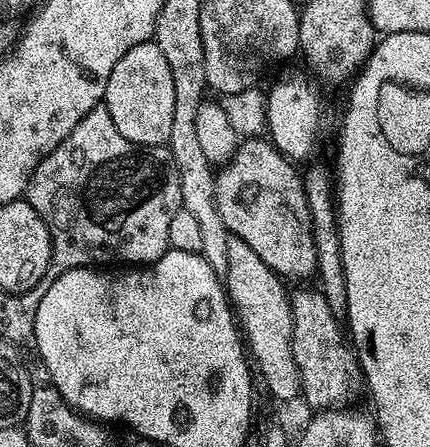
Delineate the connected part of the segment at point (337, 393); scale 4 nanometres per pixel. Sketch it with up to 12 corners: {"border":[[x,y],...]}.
{"border":[[316,287],[289,297],[301,396],[346,403],[363,377],[342,321]]}

